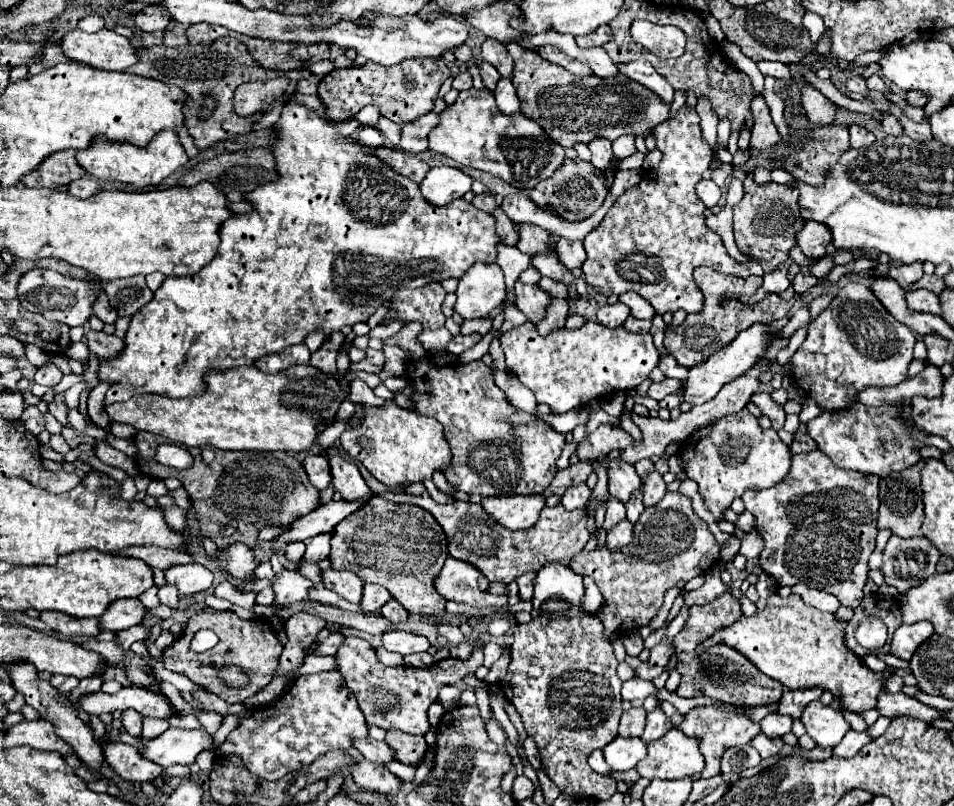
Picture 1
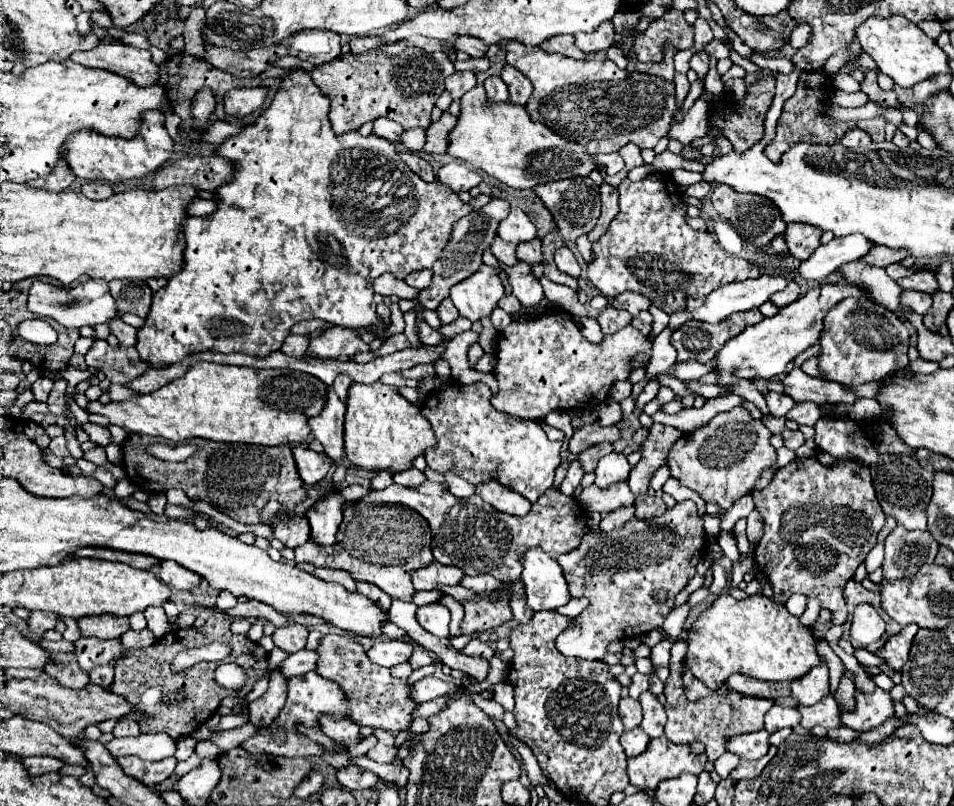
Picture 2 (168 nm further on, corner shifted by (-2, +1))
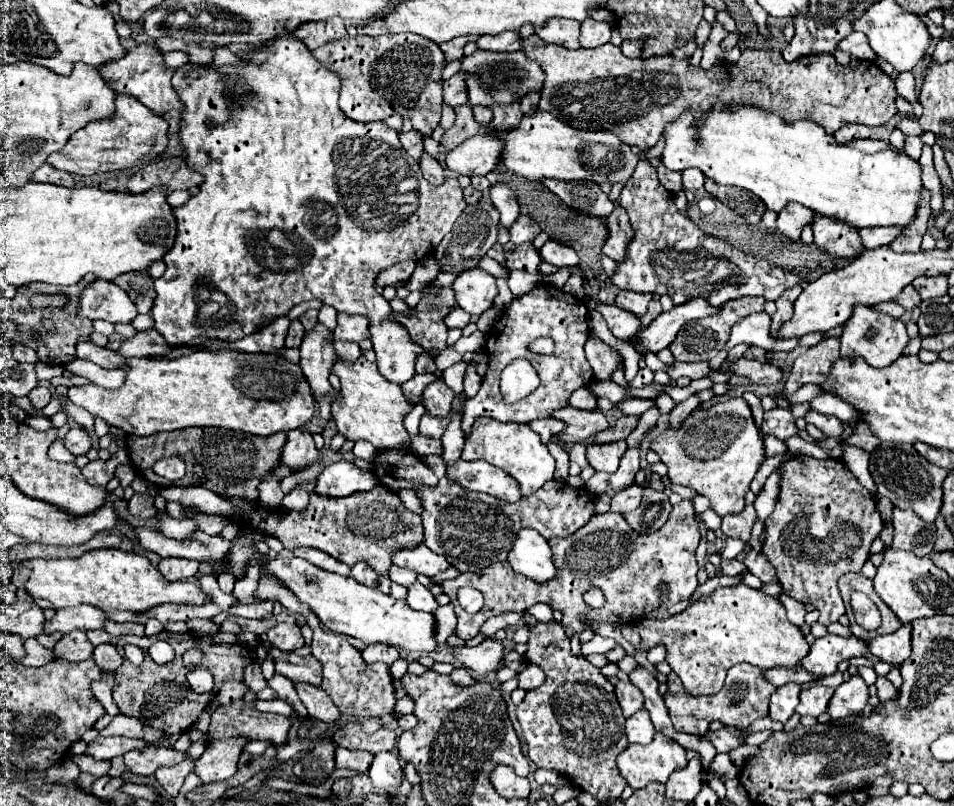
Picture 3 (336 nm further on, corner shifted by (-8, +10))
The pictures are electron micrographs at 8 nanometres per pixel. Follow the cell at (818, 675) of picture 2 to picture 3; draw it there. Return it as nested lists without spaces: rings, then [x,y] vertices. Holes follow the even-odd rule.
[[[827,634],[823,638],[817,638],[811,644],[809,654],[801,660],[801,666],[811,672],[817,678],[823,678],[827,674],[835,674],[837,664],[841,660],[849,660],[851,656],[867,656],[869,654],[869,646],[865,640],[861,638],[843,638],[843,636],[835,636],[835,634]]]

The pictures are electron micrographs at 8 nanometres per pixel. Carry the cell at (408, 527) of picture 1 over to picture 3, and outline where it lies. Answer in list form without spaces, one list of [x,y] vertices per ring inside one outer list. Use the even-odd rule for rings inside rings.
[[[377,486],[369,492],[357,492],[345,498],[325,498],[311,494],[309,508],[305,512],[283,512],[267,510],[255,506],[243,498],[227,498],[237,508],[241,508],[243,516],[239,524],[243,528],[251,528],[257,532],[265,532],[281,540],[281,544],[289,550],[297,546],[309,546],[323,550],[335,560],[345,562],[347,566],[355,566],[357,562],[367,562],[379,576],[389,576],[389,568],[393,566],[393,554],[401,548],[411,550],[413,546],[423,542],[423,524],[421,516],[405,508],[397,494],[387,490],[385,486]]]

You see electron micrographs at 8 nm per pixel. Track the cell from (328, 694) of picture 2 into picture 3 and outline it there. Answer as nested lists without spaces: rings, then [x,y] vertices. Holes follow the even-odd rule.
[[[277,648],[269,650],[269,654],[275,658],[275,672],[291,678],[293,682],[321,686],[321,680],[323,680],[321,662],[317,662],[317,658],[313,658],[311,654],[297,656],[297,654],[281,652]]]

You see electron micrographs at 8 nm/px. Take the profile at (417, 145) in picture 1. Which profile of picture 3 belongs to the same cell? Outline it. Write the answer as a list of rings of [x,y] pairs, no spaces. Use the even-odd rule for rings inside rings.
[[[469,104],[457,106],[457,108],[455,108],[455,114],[457,114],[455,124],[453,124],[453,126],[443,134],[443,138],[441,138],[441,146],[443,146],[445,150],[453,150],[453,148],[459,146],[463,140],[475,136],[475,134],[481,130],[481,124],[475,122]]]

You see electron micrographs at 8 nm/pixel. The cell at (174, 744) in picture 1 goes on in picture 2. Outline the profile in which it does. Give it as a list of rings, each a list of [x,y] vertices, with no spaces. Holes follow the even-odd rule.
[[[153,733],[153,735],[113,739],[105,747],[115,759],[125,755],[135,755],[143,761],[161,761],[173,757],[177,749],[177,741],[171,739],[167,733]]]

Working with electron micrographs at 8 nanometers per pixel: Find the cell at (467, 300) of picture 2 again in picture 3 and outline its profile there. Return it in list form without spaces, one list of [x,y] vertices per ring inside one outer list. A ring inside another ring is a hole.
[[[481,268],[461,272],[453,282],[453,290],[455,290],[457,304],[465,312],[475,316],[489,310],[493,306],[493,298],[497,296],[495,278]]]

